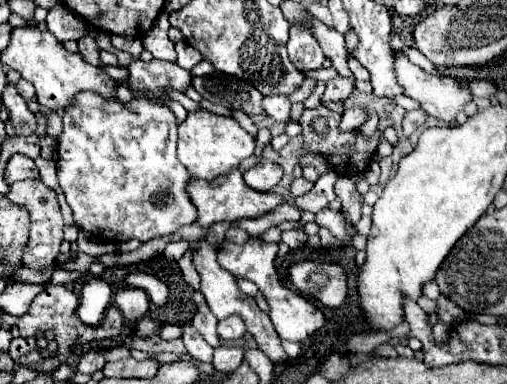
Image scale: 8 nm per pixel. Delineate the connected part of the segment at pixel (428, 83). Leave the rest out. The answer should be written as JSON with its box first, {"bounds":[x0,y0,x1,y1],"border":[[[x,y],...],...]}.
{"bounds":[394,50,472,122],"border":[[[394,50],[394,72],[396,72],[396,82],[404,88],[404,94],[414,98],[420,108],[434,116],[434,118],[440,118],[444,122],[454,122],[456,120],[456,114],[464,108],[466,102],[472,100],[472,94],[468,90],[466,84],[456,84],[454,78],[448,78],[448,76],[430,76],[428,72],[424,72],[420,66],[412,64],[408,60],[408,56],[400,50]]]}

